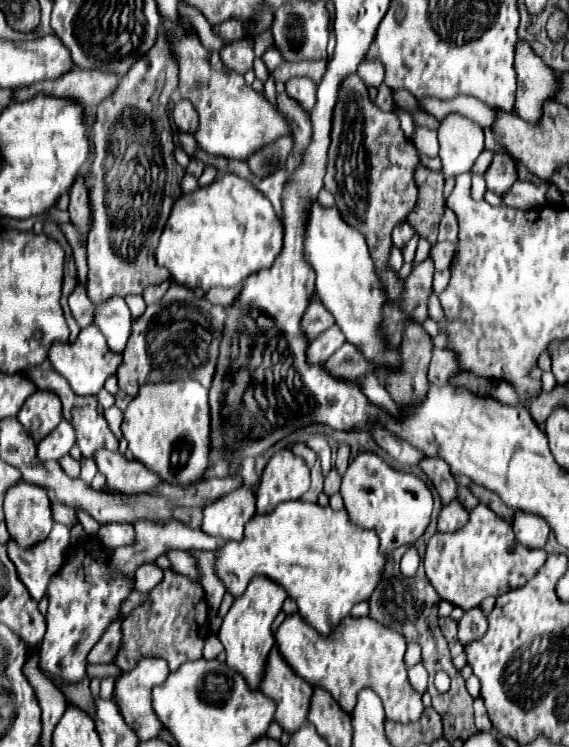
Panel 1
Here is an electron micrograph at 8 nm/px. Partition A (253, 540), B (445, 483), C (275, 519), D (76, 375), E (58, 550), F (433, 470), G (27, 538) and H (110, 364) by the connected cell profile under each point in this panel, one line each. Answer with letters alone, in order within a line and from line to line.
A C
B F
D H
E
G

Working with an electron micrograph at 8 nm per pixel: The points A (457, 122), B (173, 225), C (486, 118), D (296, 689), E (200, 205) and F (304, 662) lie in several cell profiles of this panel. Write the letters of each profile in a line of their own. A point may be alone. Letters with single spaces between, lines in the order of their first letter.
A
B E
C
D
F

